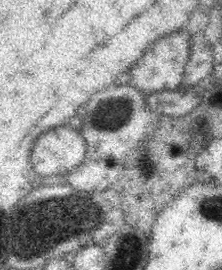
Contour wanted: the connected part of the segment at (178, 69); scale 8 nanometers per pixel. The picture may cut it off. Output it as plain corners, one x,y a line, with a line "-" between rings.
182,30
164,36
164,40
156,40
146,49
144,56
134,62
127,74
127,82
132,88
142,94
155,94
162,89
179,88
182,83
186,61
189,59
189,44
191,35

